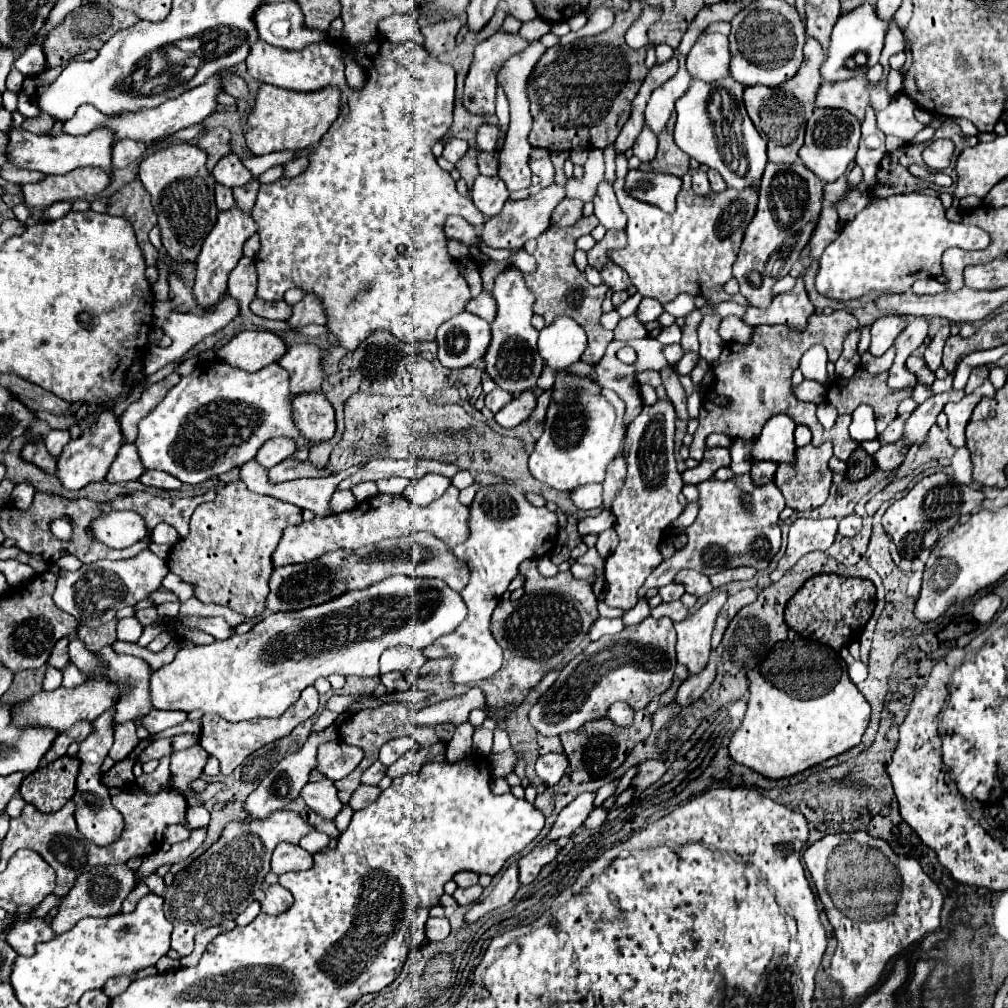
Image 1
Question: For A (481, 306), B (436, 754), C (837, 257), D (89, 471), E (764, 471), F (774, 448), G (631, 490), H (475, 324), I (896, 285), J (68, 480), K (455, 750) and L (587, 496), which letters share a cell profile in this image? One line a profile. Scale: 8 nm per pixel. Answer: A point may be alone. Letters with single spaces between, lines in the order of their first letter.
A
B
C I
D J
E
F
G
H
K
L

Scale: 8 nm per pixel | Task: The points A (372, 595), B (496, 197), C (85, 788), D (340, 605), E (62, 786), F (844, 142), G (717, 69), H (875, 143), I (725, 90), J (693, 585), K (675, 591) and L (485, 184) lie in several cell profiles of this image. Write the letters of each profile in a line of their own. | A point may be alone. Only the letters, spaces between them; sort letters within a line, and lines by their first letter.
A D
B L
C
E
F
G
H
I
J
K

